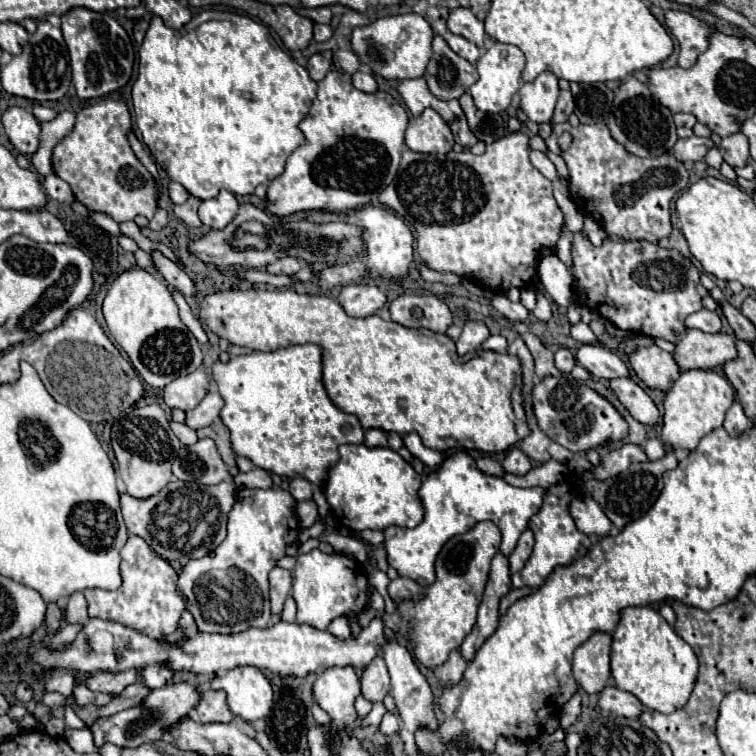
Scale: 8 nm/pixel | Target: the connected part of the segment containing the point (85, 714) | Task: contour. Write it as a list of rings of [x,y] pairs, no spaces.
[[[68,698],[68,704],[76,710],[76,714],[86,722],[86,726],[92,726],[98,718],[100,718],[100,708],[96,708],[96,706],[88,706],[88,708],[76,708],[76,704],[74,704],[74,700],[72,698]]]

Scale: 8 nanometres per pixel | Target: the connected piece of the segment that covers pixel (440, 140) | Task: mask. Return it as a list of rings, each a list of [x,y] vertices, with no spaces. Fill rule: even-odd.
[[[428,108],[420,116],[410,120],[406,128],[406,146],[412,152],[446,158],[454,146],[454,136],[442,116]]]

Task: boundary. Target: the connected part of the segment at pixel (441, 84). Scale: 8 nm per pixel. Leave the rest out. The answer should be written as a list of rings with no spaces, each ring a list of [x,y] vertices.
[[[434,36],[432,50],[434,56],[430,58],[424,74],[430,92],[438,100],[460,98],[478,80],[476,68],[452,52],[442,36]]]

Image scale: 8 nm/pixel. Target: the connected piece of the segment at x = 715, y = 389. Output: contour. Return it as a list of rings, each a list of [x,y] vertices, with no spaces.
[[[714,370],[682,372],[664,400],[664,422],[662,422],[660,440],[672,450],[684,448],[692,452],[698,446],[698,440],[702,436],[722,426],[724,414],[732,402],[734,402],[734,388],[722,374]]]

